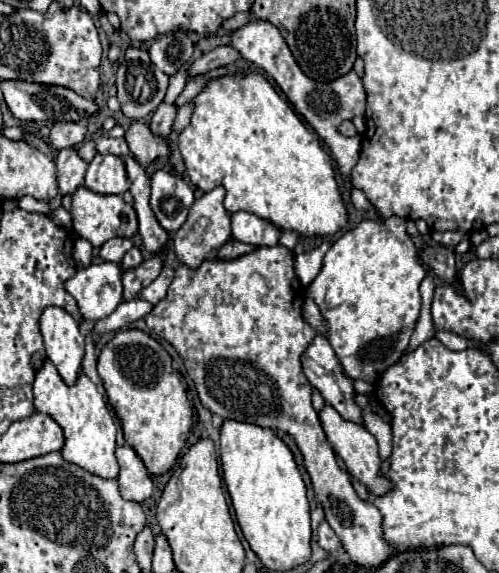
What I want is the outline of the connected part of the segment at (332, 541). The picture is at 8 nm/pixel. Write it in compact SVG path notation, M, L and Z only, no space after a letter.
M326 520L320 522L318 526L318 532L316 532L316 542L326 550L326 552L338 552L338 548L342 546L338 536L334 534L334 530L328 526Z

